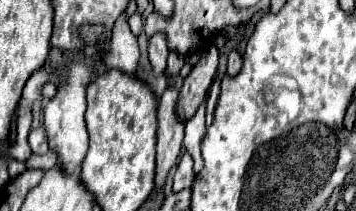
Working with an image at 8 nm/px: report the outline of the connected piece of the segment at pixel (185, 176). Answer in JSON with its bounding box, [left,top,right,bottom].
[173,152,195,192]

